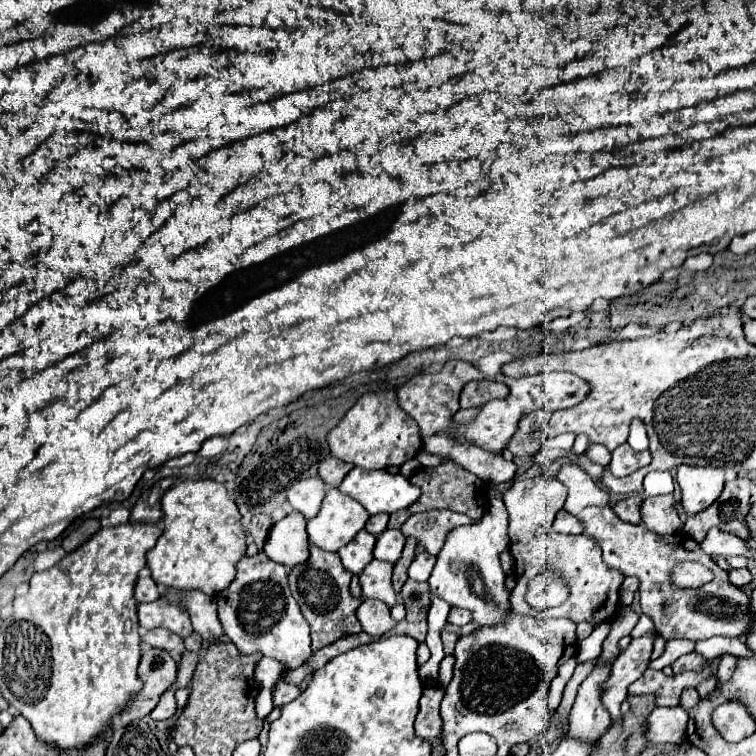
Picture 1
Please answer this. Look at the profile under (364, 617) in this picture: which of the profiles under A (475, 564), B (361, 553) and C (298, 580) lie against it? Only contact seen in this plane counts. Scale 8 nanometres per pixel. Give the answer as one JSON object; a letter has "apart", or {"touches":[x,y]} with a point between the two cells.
{"A":"apart","B":"apart","C":{"touches":[356,615]}}

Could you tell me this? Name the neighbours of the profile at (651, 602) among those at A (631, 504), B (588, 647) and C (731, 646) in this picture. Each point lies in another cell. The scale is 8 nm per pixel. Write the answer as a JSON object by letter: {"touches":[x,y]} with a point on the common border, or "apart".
{"A":{"touches":[624,520]},"B":"apart","C":{"touches":[720,636]}}

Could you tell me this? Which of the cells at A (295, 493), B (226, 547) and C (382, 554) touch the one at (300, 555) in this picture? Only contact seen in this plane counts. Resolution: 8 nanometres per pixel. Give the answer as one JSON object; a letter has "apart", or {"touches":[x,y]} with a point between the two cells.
{"A":{"touches":[300,514]},"B":"apart","C":"apart"}

